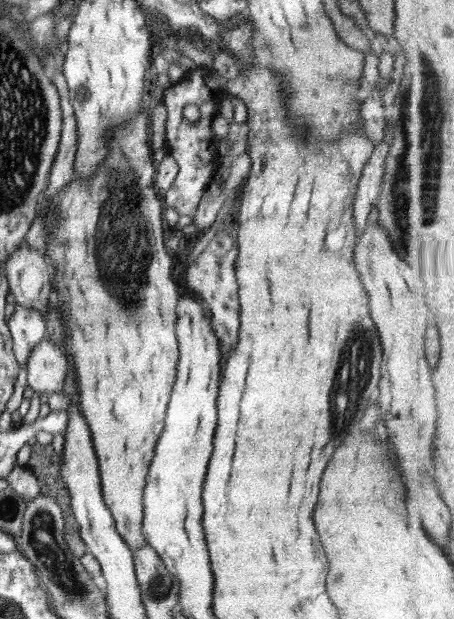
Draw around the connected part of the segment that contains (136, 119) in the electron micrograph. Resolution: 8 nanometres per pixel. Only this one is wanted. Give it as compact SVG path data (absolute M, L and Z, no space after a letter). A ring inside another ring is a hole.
M147 87L143 92L143 102L139 112L129 116L129 120L111 126L107 130L109 138L108 156L99 164L97 171L92 178L75 178L66 188L66 193L57 206L54 206L56 213L56 229L52 231L52 239L46 244L45 257L51 268L51 290L58 296L58 308L61 308L61 319L65 322L67 339L65 340L65 354L69 357L71 367L74 368L74 375L79 384L79 406L81 413L88 423L93 447L99 464L99 475L101 478L101 493L106 507L112 513L115 520L115 527L130 547L130 550L138 550L147 544L147 540L142 532L144 516L143 492L146 479L149 473L149 466L155 453L157 440L162 434L165 425L165 414L171 397L171 392L177 377L177 366L180 358L179 344L175 333L176 308L178 306L178 287L180 282L173 279L172 259L168 255L168 248L164 245L164 224L162 222L162 209L165 207L156 195L152 183L155 182L156 163L152 159L150 142L148 142L147 124L150 124L152 106L162 103L152 97L151 87Z

